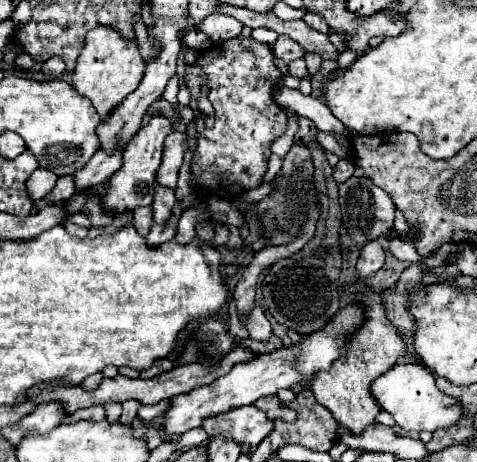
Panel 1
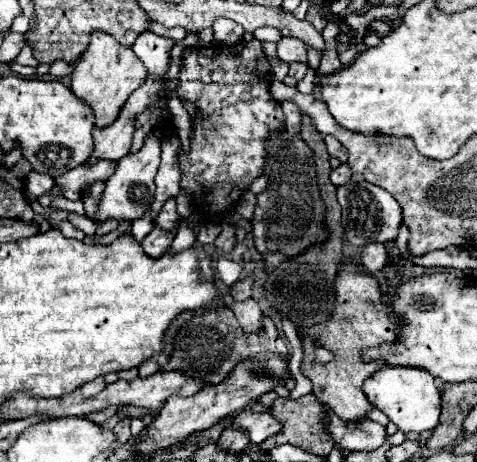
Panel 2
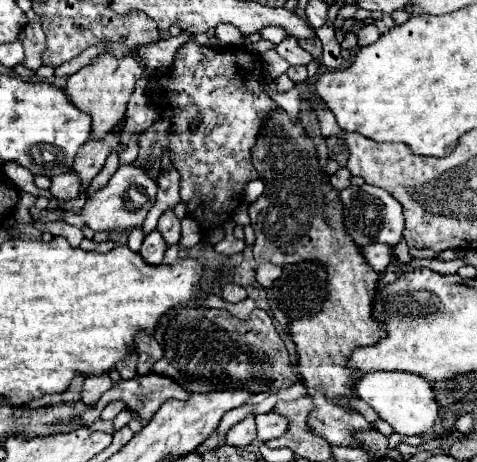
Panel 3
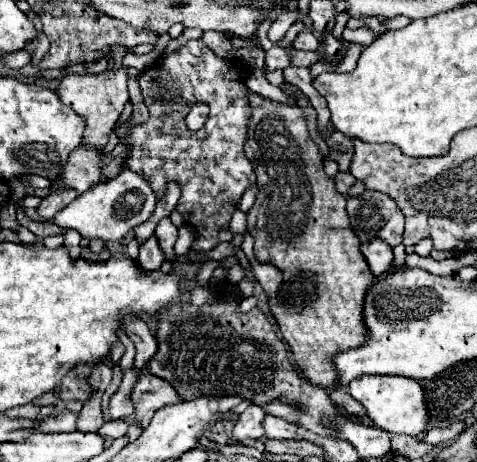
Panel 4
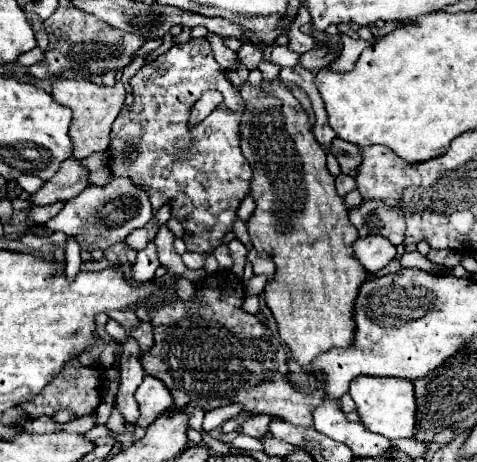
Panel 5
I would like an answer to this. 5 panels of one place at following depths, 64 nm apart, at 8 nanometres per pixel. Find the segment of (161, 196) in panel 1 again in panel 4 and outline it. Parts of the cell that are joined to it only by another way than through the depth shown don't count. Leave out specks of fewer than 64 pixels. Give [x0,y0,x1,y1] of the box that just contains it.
[156,218,178,258]

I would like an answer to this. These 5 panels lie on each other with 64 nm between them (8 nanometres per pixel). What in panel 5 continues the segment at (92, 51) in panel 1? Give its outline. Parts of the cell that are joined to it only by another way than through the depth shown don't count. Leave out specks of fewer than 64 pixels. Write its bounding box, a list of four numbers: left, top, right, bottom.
[52,80,126,160]

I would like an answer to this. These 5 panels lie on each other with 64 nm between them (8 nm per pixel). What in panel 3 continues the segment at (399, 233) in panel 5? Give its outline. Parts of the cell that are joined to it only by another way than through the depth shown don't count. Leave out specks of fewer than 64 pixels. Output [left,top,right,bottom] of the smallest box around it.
[338,184,404,246]

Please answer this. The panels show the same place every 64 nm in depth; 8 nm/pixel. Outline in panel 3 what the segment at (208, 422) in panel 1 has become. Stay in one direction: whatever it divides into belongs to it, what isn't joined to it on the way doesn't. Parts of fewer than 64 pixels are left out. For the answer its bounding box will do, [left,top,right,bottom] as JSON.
[256,412,288,442]

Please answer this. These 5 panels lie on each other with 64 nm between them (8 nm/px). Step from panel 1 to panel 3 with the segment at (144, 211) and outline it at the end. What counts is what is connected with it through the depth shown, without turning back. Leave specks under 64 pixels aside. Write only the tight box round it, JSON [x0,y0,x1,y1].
[128,226,146,252]

